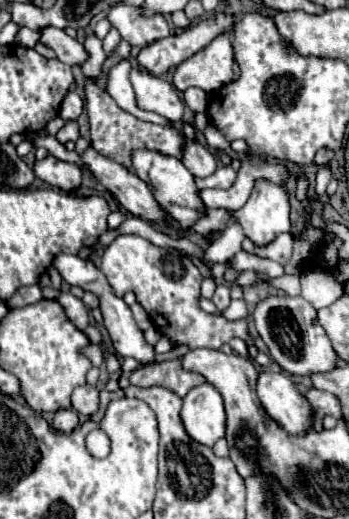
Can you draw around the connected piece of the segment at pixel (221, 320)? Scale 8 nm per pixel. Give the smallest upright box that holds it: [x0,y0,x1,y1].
[100,234,250,348]

